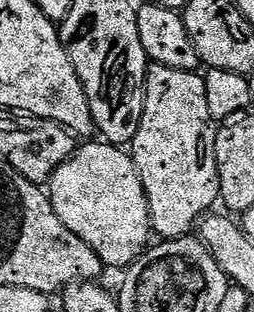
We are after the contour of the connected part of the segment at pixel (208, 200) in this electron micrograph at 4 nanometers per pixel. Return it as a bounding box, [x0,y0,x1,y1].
[131,64,218,241]

